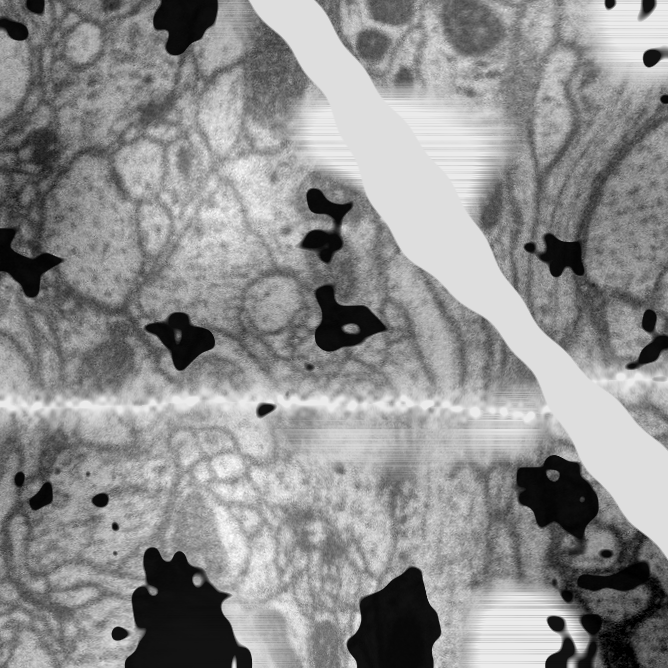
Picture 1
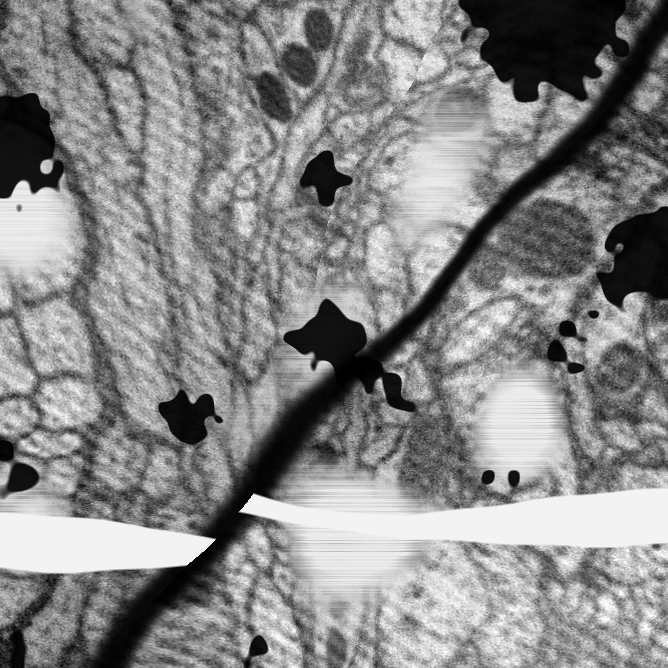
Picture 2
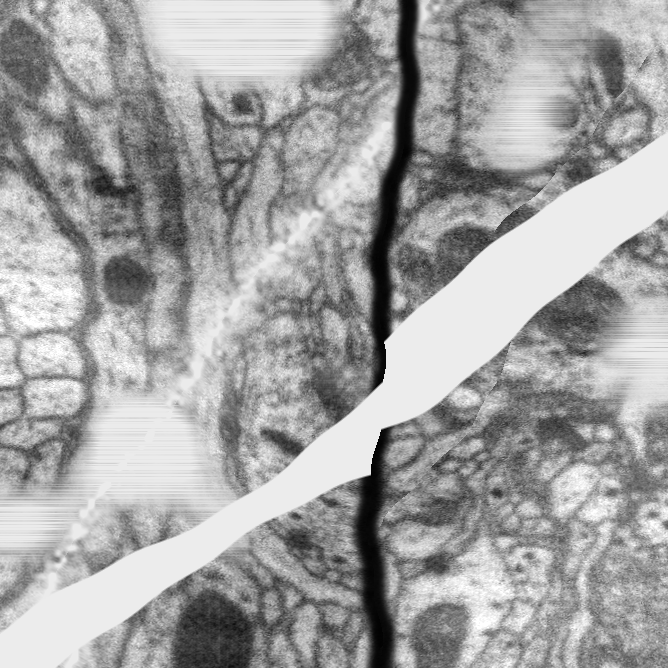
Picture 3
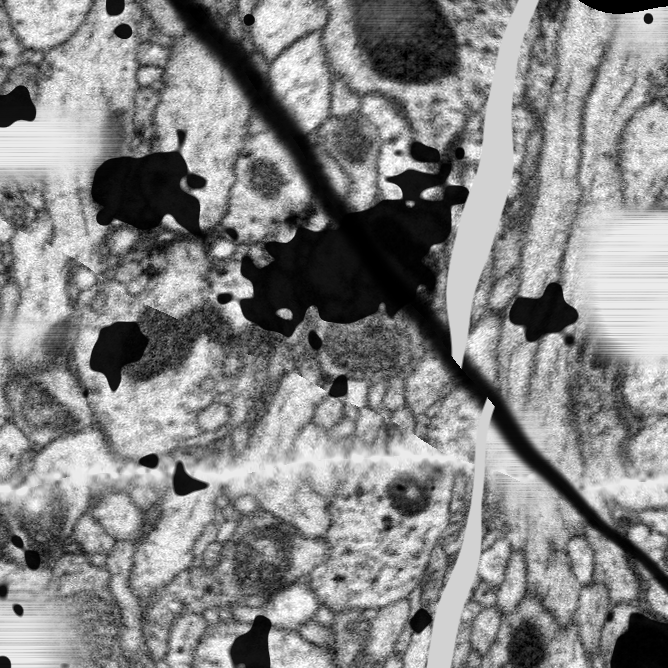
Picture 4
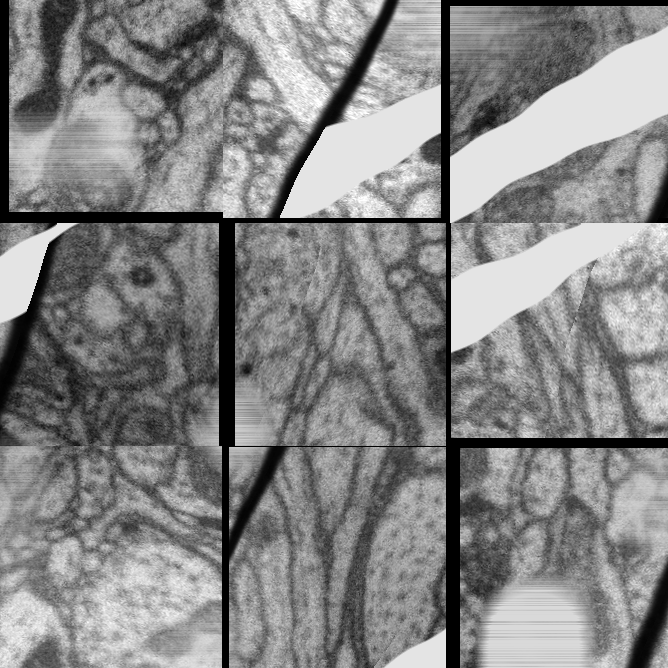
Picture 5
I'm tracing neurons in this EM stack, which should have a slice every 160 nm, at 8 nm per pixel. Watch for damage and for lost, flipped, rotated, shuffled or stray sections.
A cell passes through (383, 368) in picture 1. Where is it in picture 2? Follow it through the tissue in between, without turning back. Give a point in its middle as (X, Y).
(265, 401)

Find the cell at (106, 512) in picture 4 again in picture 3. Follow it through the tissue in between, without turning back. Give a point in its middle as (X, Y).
(569, 489)

